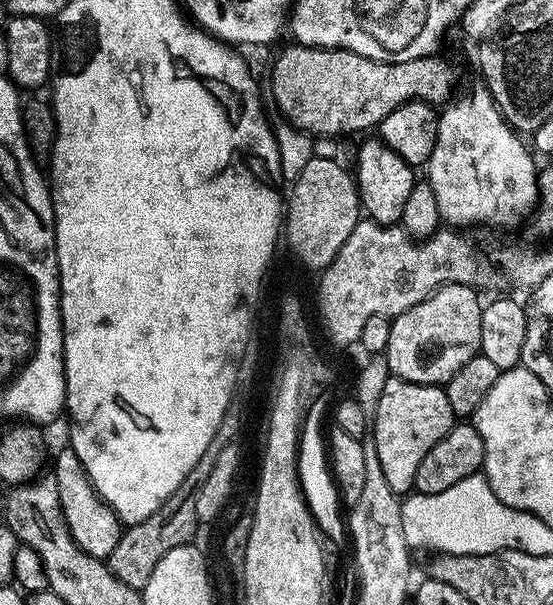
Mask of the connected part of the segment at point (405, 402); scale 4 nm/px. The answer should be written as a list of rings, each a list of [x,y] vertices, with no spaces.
[[[390,376],[383,395],[379,395],[377,410],[371,414],[371,443],[379,455],[379,465],[391,491],[405,495],[413,489],[415,471],[423,463],[427,451],[447,435],[455,423],[455,414],[444,388],[404,381],[402,377]]]

